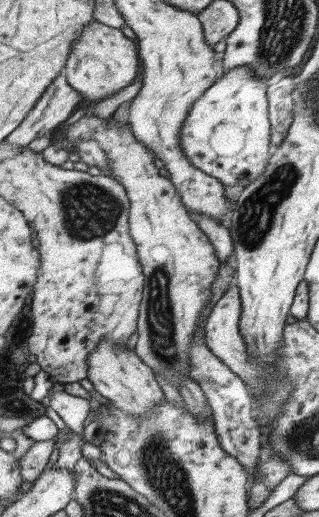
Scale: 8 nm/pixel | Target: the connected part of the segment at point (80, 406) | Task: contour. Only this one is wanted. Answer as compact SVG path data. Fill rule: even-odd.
M51 390L50 406L52 410L58 413L58 416L64 420L70 430L83 436L84 420L88 416L91 404L93 402L86 398L73 396L63 390Z

